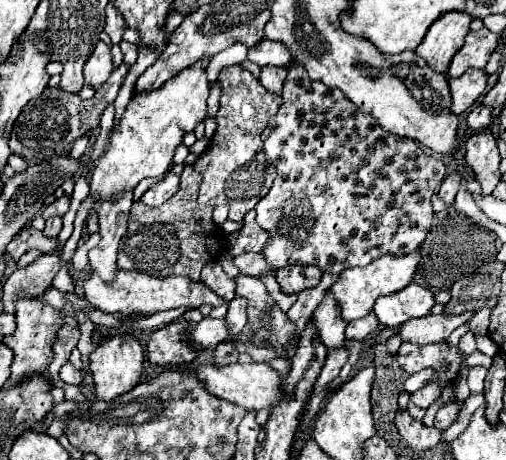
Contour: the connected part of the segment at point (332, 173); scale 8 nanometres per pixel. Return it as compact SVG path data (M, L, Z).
M295 61L289 65L289 73L287 73L287 79L285 79L283 105L279 107L277 115L273 115L273 119L269 119L269 125L261 133L261 139L263 139L263 151L267 153L269 161L277 169L277 179L273 181L273 187L255 205L257 223L259 223L259 227L263 227L269 233L269 241L265 243L263 257L265 257L265 261L269 263L269 267L273 271L285 269L285 267L291 267L291 265L301 265L301 267L317 265L323 273L339 275L347 267L369 265L371 261L375 261L375 243L377 243L377 255L381 253L379 257L383 257L383 255L403 257L405 253L413 253L413 249L417 249L425 241L429 229L433 227L435 211L431 207L431 195L433 195L433 189L437 187L437 183L447 175L445 163L439 157L429 155L425 149L421 149L421 145L417 141L413 141L409 137L399 137L399 135L385 133L381 129L381 125L377 125L377 121L373 121L373 117L361 113L339 89L329 89L327 85L321 85L321 81L313 81L305 73L305 69L301 69L301 65L297 65Z

